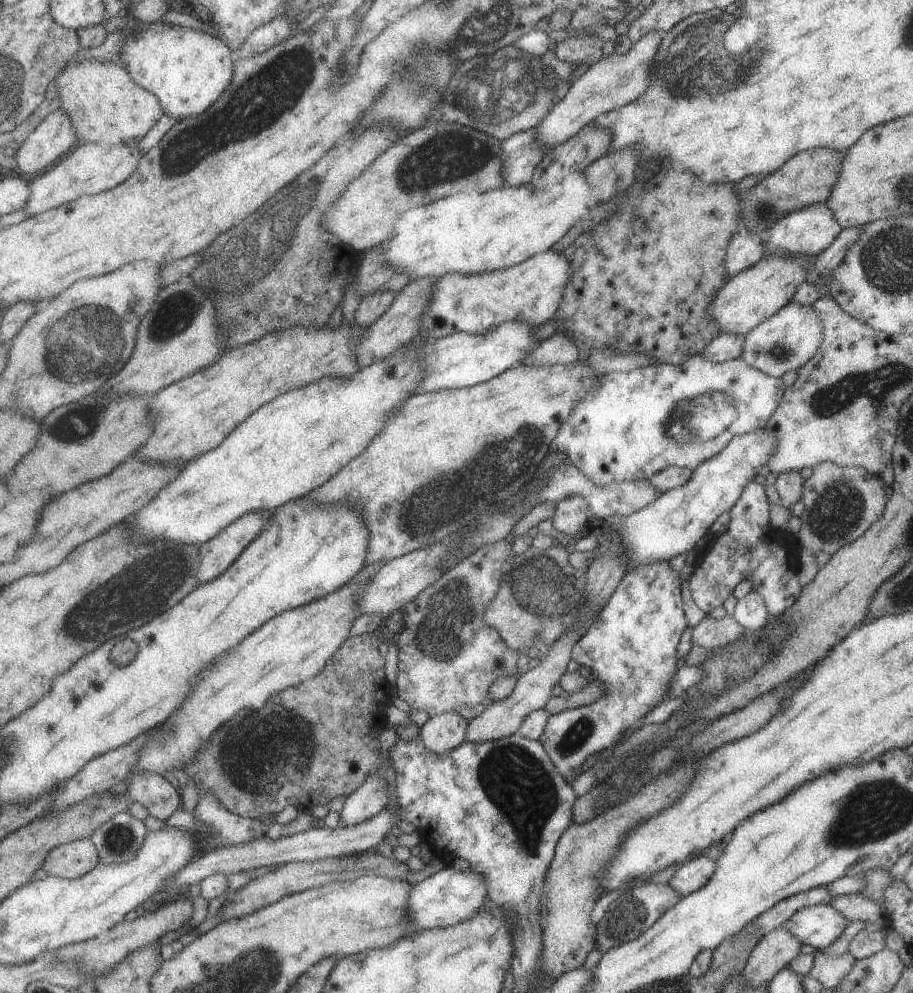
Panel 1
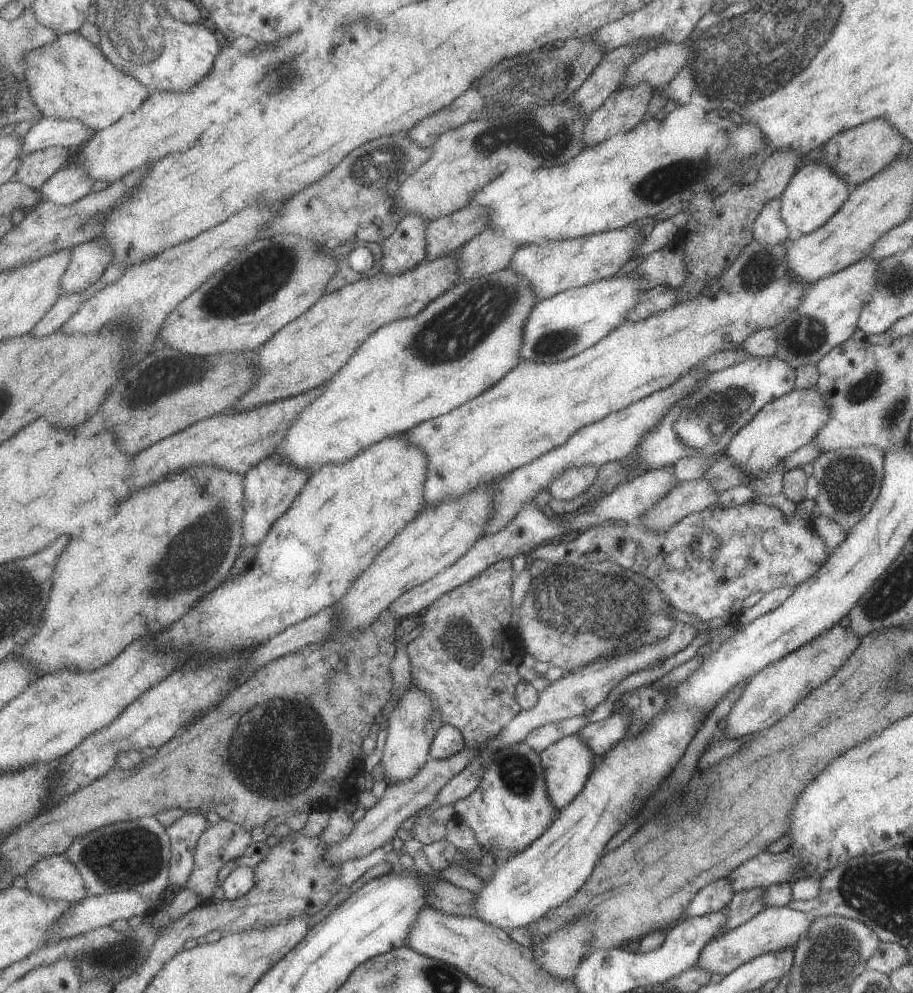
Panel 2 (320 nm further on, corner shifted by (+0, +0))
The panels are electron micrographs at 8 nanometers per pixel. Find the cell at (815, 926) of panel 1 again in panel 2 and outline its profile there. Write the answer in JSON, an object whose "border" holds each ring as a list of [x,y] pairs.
{"border":[[[787,905],[782,907],[766,906],[747,922],[735,928],[715,935],[701,949],[693,967],[712,974],[727,976],[732,970],[756,956],[770,953],[785,947],[793,947],[808,931],[811,919],[801,911],[793,910]]]}

